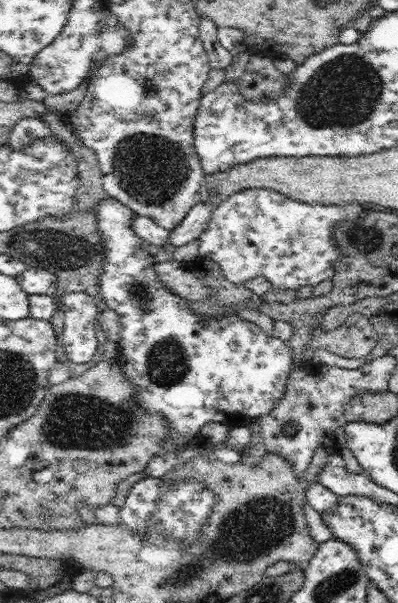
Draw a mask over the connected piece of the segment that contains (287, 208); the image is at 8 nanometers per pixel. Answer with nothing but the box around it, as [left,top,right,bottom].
[199,188,374,290]

